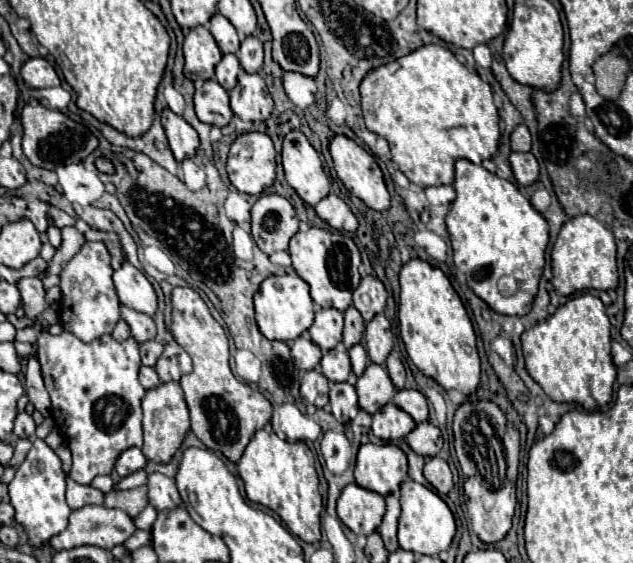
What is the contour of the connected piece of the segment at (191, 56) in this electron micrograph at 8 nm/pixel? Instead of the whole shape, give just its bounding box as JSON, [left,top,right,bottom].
[184,26,222,82]

